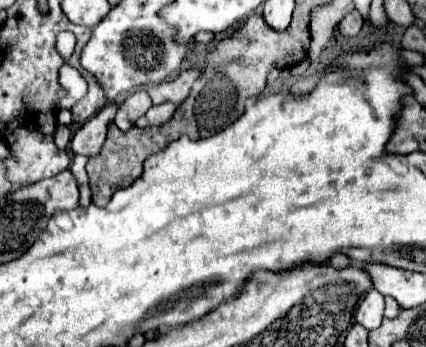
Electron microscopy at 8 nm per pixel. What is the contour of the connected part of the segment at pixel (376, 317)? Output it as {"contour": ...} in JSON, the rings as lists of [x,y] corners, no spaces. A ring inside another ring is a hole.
{"contour":[[[370,289],[362,297],[362,301],[358,301],[354,319],[356,319],[356,323],[360,323],[366,329],[380,327],[380,323],[384,319],[384,297],[376,289]]]}

